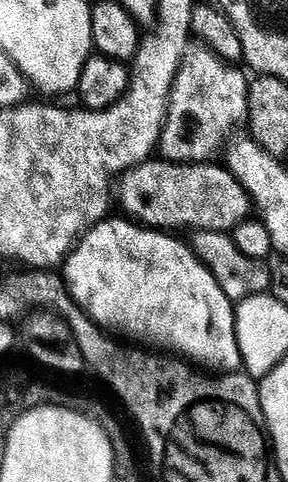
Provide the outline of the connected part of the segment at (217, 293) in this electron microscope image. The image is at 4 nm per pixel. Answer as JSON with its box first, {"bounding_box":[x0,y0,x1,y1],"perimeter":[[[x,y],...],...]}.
{"bounding_box":[63,219,242,374],"perimeter":[[[110,219],[108,222],[102,222],[98,224],[96,228],[85,233],[85,235],[81,237],[76,248],[69,253],[63,265],[63,272],[67,277],[67,287],[69,292],[73,295],[74,302],[82,308],[84,312],[89,313],[89,317],[93,319],[99,327],[104,328],[105,331],[110,334],[116,334],[118,337],[126,336],[126,338],[121,337],[126,341],[136,342],[141,346],[152,346],[154,349],[164,350],[169,354],[176,354],[178,357],[184,358],[186,361],[192,362],[194,365],[200,366],[202,369],[208,370],[213,374],[228,374],[238,371],[238,369],[242,367],[242,360],[239,342],[236,336],[235,304],[234,301],[227,298],[227,294],[223,294],[223,286],[219,286],[219,282],[215,278],[213,271],[210,270],[202,260],[198,260],[192,247],[190,247],[186,241],[184,244],[183,241],[176,240],[176,238],[173,237],[176,235],[170,234],[165,230],[142,226],[140,223],[130,222],[128,219],[125,219],[126,221],[112,220],[113,219]]]}

